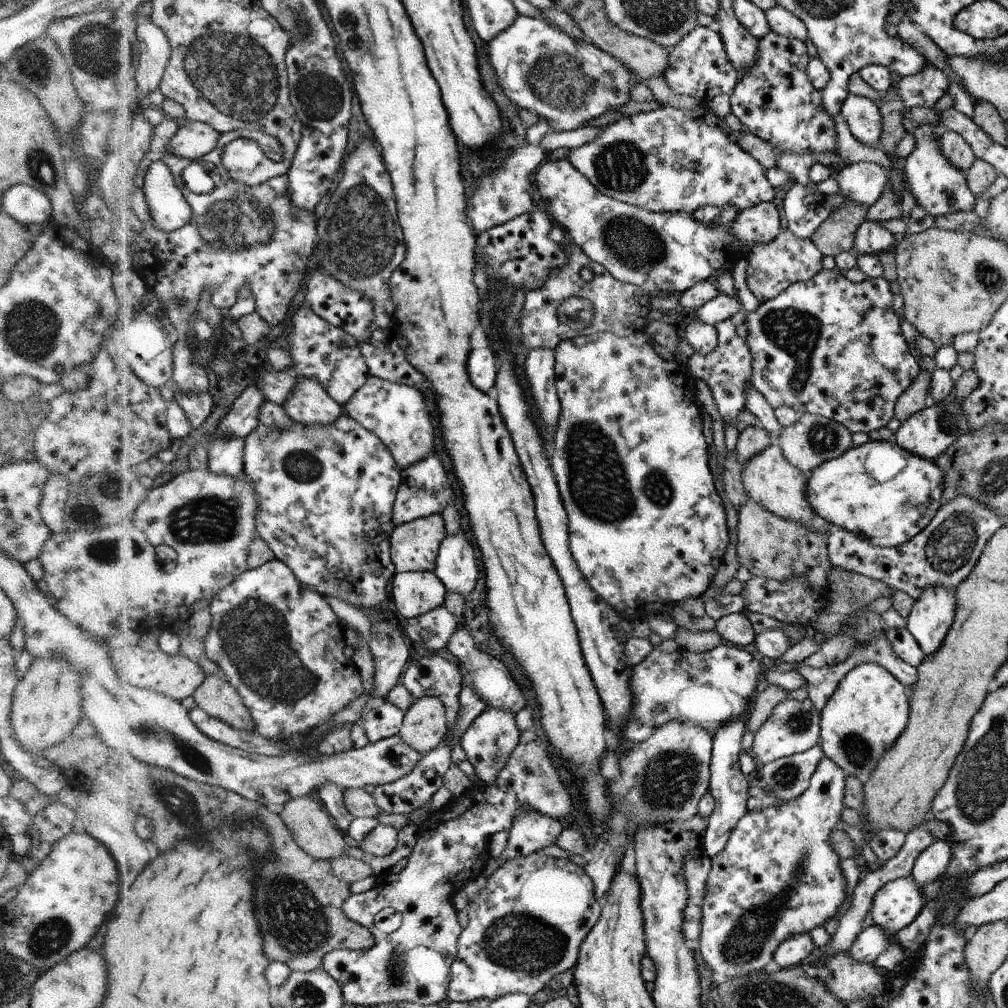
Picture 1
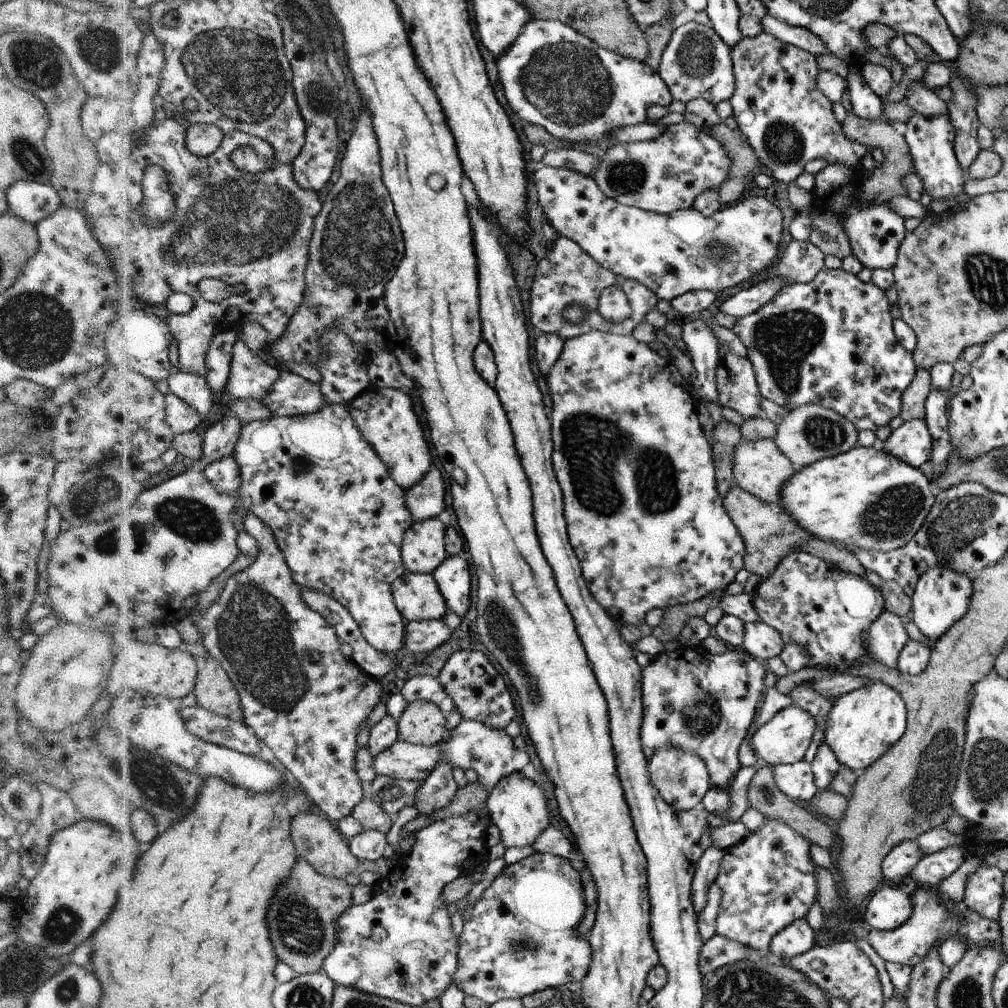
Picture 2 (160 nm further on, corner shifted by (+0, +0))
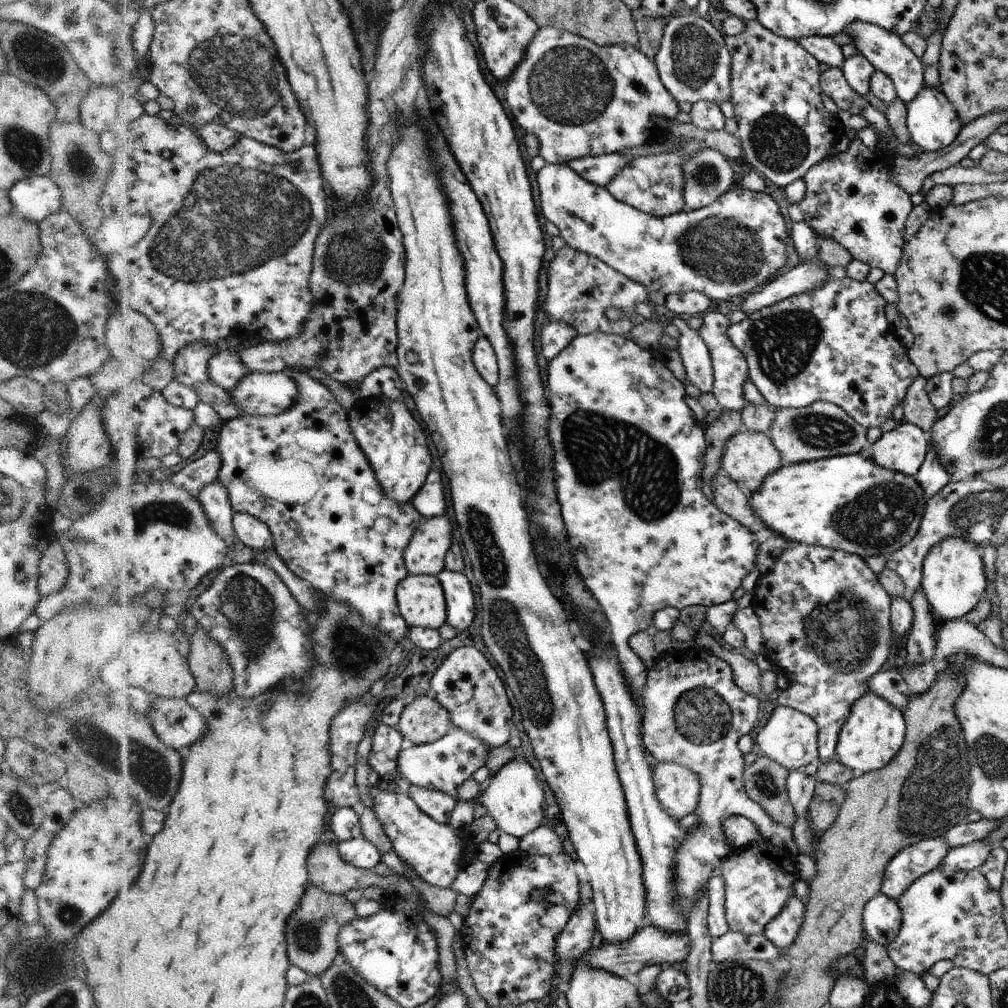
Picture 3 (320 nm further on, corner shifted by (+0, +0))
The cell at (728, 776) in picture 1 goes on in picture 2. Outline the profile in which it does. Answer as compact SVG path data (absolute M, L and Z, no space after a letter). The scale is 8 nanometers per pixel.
M713 846L708 847L703 855L698 858L697 869L695 870L694 882L692 884L692 900L695 911L699 918L701 910L707 905L709 886L715 883L719 875L720 863L723 857L723 850Z

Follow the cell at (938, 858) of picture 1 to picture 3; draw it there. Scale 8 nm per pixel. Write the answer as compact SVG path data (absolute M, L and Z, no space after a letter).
M986 840L974 841L948 851L940 865L948 867L950 871L971 871L982 866L990 856L993 847Z

